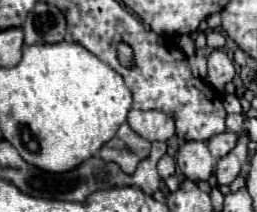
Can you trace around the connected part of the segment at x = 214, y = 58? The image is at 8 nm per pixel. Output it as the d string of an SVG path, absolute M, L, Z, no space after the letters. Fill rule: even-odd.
M214 49L214 51L208 55L208 77L206 77L206 81L208 81L214 89L222 91L222 87L224 87L228 81L232 81L232 77L234 77L234 63L228 59L226 51Z

